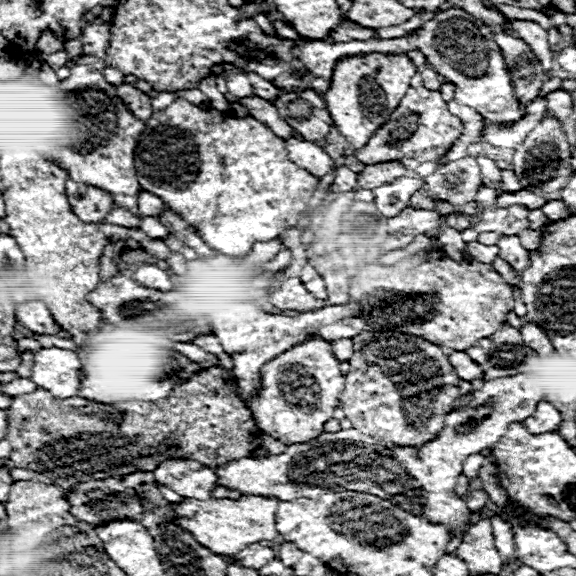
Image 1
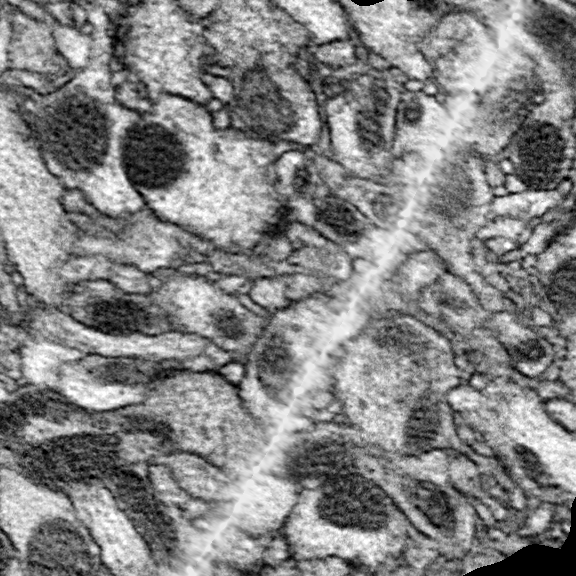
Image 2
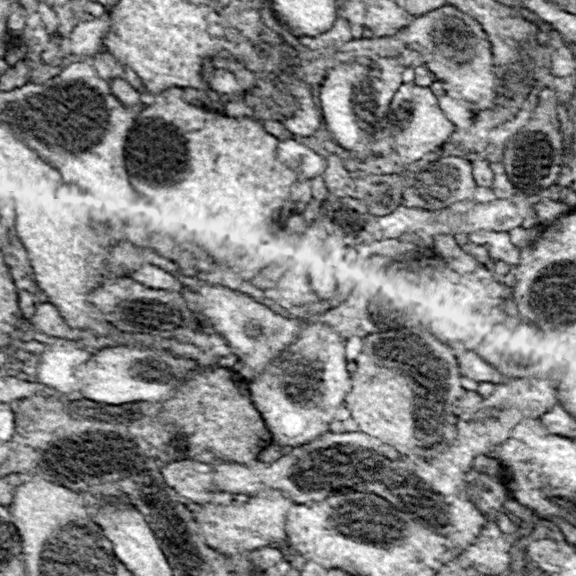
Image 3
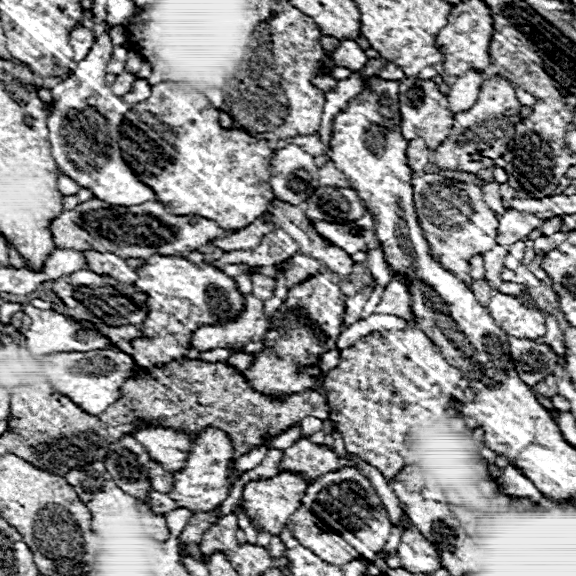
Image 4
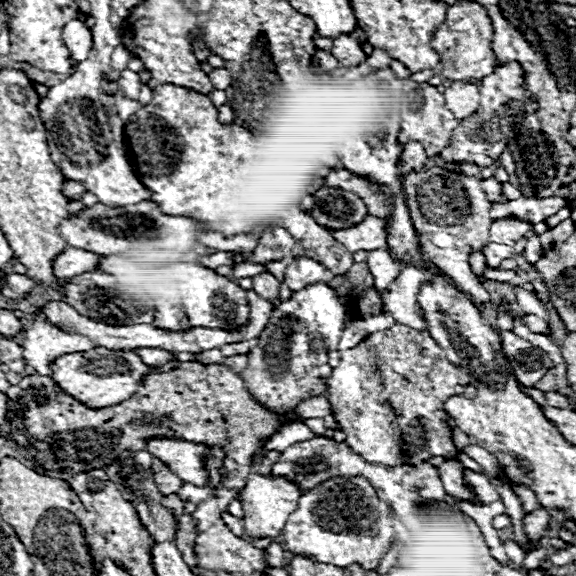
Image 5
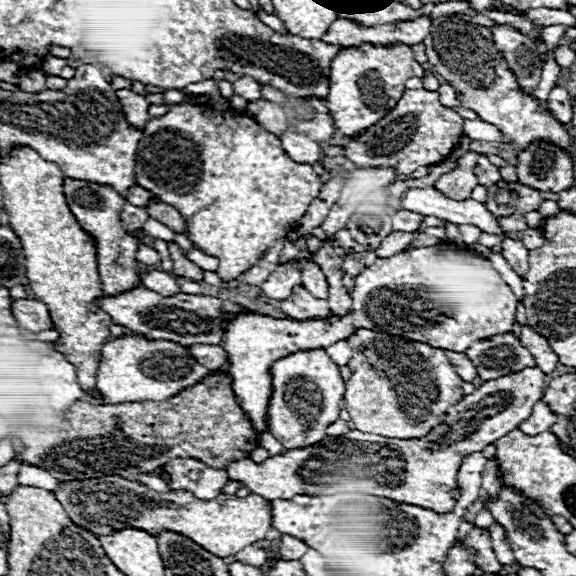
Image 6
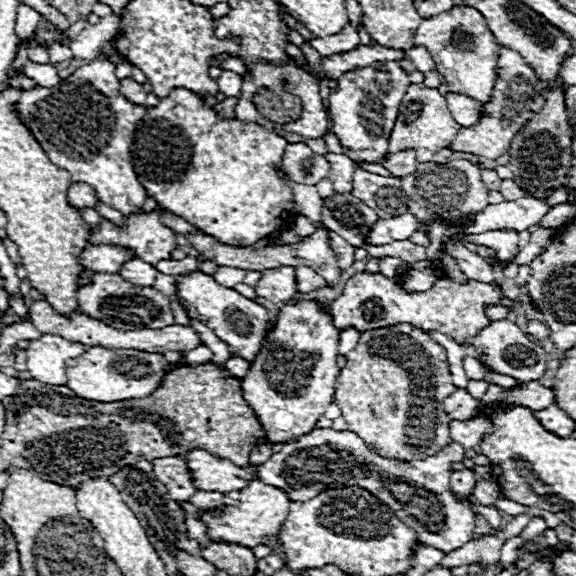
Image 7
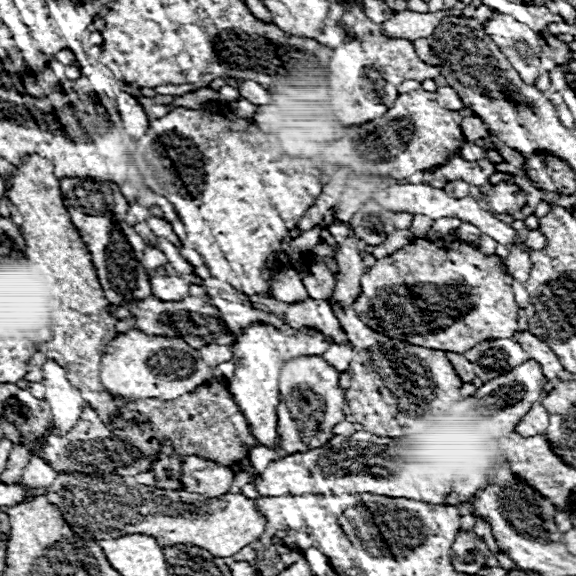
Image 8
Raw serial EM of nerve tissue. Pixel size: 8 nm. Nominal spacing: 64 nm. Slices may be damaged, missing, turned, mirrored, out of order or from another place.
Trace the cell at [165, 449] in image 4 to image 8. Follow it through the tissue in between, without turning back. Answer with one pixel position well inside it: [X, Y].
[364, 463]

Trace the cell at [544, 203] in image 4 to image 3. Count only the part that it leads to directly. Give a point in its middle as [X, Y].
[505, 215]

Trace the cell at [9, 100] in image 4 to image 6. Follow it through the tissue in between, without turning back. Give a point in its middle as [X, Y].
[61, 258]

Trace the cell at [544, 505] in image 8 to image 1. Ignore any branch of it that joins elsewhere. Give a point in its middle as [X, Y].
[540, 550]

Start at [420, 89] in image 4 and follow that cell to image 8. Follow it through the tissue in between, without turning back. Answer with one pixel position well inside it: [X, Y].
[417, 135]

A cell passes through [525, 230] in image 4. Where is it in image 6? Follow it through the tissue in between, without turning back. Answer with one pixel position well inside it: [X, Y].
[516, 255]

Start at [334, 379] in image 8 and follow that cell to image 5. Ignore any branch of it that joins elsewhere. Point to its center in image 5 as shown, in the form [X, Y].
[291, 362]

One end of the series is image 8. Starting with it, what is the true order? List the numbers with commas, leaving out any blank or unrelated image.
8, 6, 1, 3, 7, 2, 5, 4

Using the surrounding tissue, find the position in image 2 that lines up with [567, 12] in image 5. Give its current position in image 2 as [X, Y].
[571, 4]

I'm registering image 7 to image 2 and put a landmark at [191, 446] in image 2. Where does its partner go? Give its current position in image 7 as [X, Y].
[195, 438]

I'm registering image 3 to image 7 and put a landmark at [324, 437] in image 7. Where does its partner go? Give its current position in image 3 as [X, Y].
[332, 439]

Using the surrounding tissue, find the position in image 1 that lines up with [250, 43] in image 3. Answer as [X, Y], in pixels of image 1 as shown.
[258, 45]

